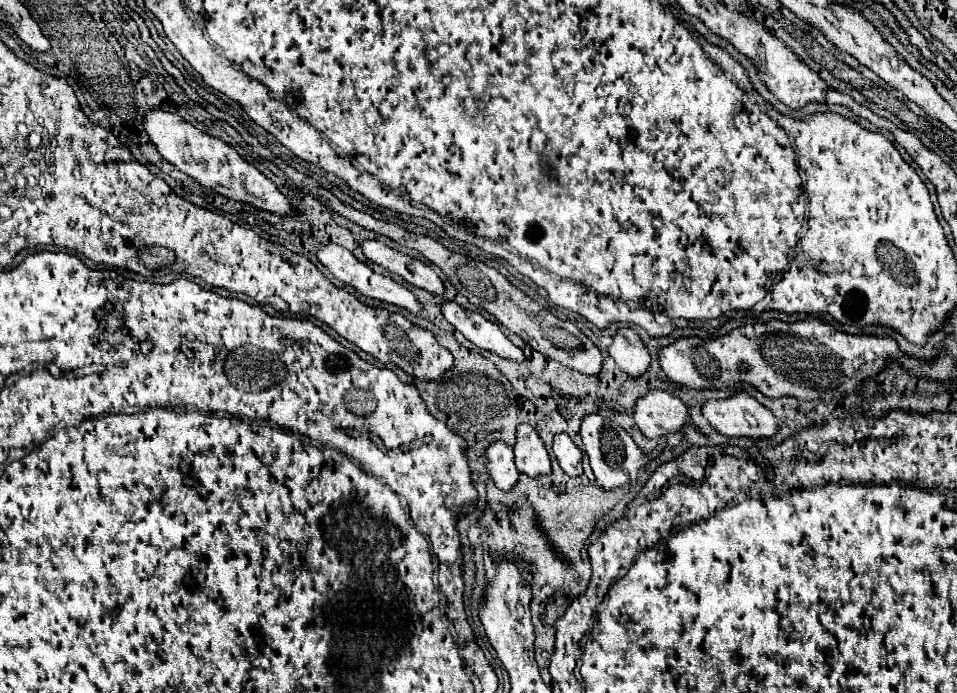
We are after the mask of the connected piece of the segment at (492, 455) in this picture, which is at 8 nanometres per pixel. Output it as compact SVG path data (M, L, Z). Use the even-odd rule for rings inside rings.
M493 442L487 448L489 456L489 476L495 482L499 490L513 490L517 480L519 480L519 470L515 468L513 462L513 448L509 448L503 442Z

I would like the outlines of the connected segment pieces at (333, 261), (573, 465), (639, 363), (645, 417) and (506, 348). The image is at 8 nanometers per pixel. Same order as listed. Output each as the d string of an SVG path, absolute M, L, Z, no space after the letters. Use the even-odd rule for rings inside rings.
M327 244L327 246L321 246L317 250L317 258L319 262L337 278L341 280L343 284L355 288L359 294L367 296L367 298L373 298L373 300L379 300L379 302L387 302L387 304L393 304L393 306L399 306L399 308L405 308L407 312L411 312L413 316L419 316L423 312L423 306L419 304L417 296L407 288L403 286L401 282L395 282L391 276L383 276L383 274L377 274L373 272L367 264L359 262L349 250L337 246L337 244Z
M557 434L555 442L553 442L553 452L559 460L559 466L563 468L563 472L571 478L581 476L583 474L583 466L581 466L581 450L575 446L575 442L567 436L567 434Z
M631 328L619 330L607 352L617 362L617 366L633 378L643 376L651 366L651 354L647 346L639 338L639 334Z
M653 390L637 400L635 422L647 438L661 438L671 432L681 432L687 424L691 424L691 416L681 398Z
M443 302L443 316L459 330L467 340L471 340L477 348L487 350L491 354L497 354L507 360L523 362L525 354L521 348L517 348L495 322L489 322L477 312L465 310L457 302Z

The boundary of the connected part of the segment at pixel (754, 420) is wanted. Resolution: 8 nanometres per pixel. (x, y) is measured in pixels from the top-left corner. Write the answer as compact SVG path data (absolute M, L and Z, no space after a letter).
M745 392L727 400L709 400L703 406L703 416L719 434L729 438L747 436L761 440L775 436L779 430L779 420L773 412Z

